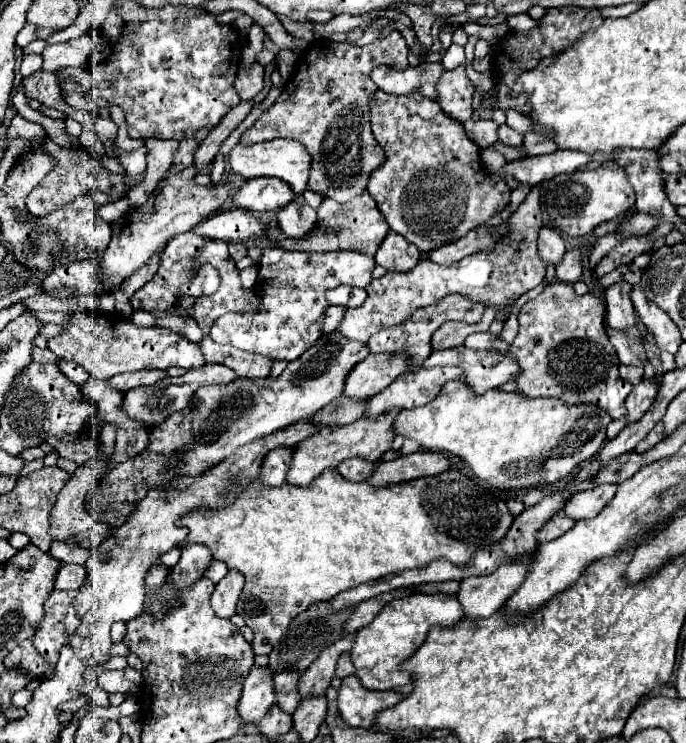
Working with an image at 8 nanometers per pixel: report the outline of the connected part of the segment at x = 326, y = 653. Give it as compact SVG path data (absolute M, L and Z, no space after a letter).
M347 634L341 640L337 640L335 644L327 646L323 650L323 654L303 672L303 676L299 680L299 692L303 696L325 694L327 686L331 684L331 680L335 676L335 662L339 660L341 654L345 654L353 648L353 642L355 642L355 634Z

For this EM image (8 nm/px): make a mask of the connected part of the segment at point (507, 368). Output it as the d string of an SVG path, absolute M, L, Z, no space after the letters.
M455 346L449 350L435 350L425 362L425 368L455 364L463 368L463 382L469 384L477 394L499 388L505 382L517 378L519 364L501 352L491 350L469 350L465 346Z

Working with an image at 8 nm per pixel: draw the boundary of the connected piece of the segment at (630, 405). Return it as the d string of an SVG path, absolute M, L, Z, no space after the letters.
M641 380L637 386L633 386L631 394L625 400L627 422L639 420L647 412L647 408L653 404L655 394L657 394L657 382L655 380Z

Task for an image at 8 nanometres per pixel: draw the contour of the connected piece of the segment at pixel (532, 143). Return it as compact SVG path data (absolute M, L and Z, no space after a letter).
M529 132L525 136L525 144L523 148L527 150L527 154L545 154L545 152L555 152L559 146L555 146L555 142L547 142L547 138L543 138L541 134Z

